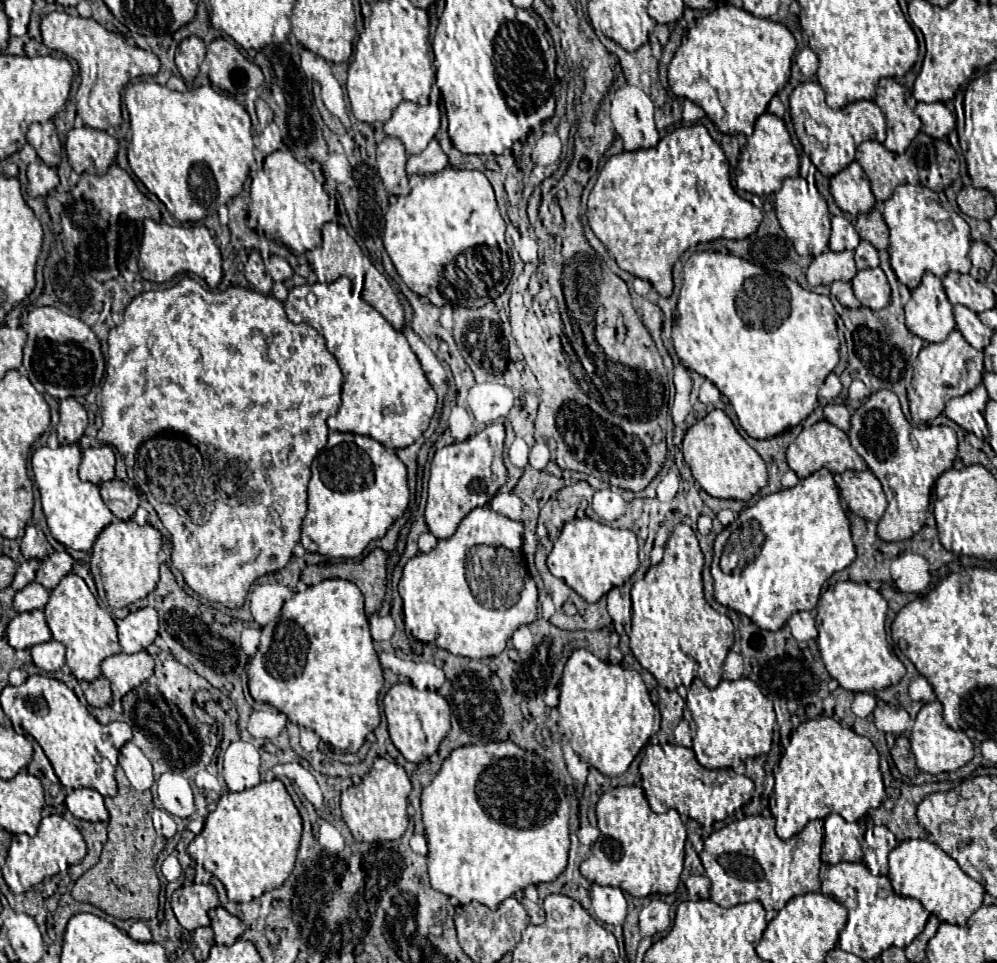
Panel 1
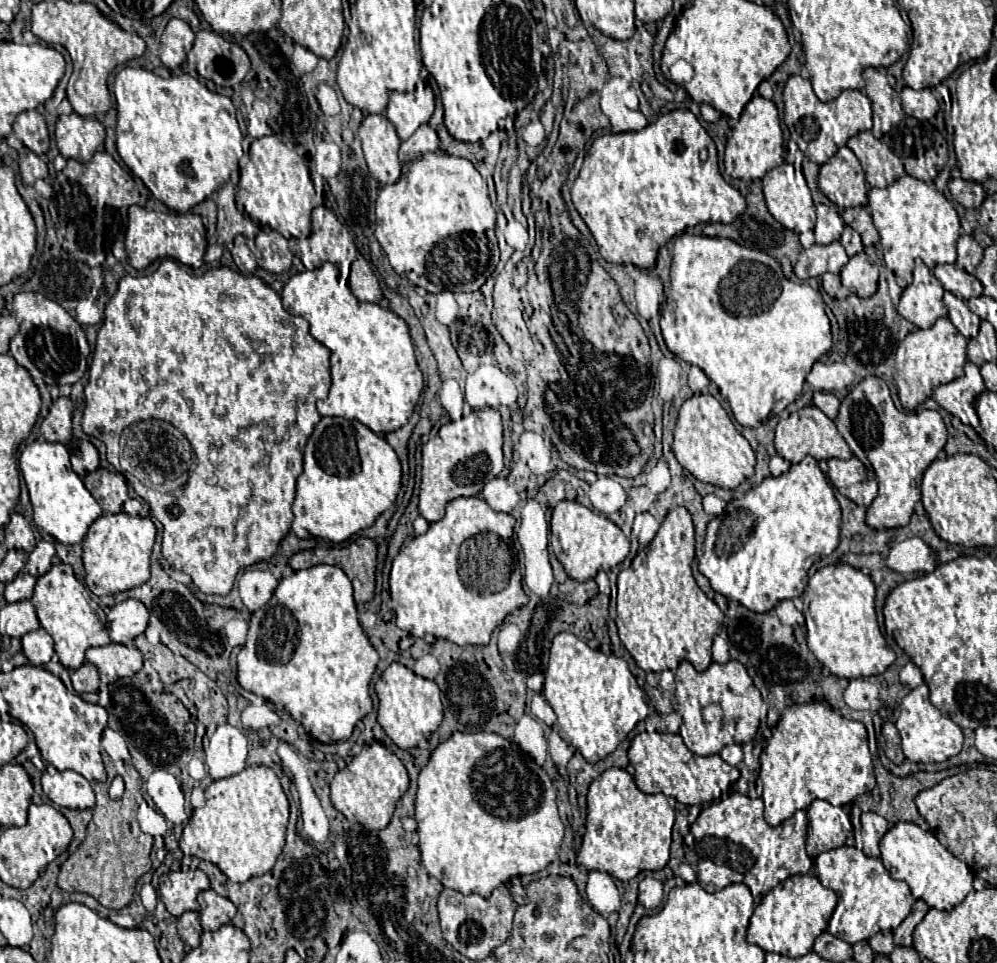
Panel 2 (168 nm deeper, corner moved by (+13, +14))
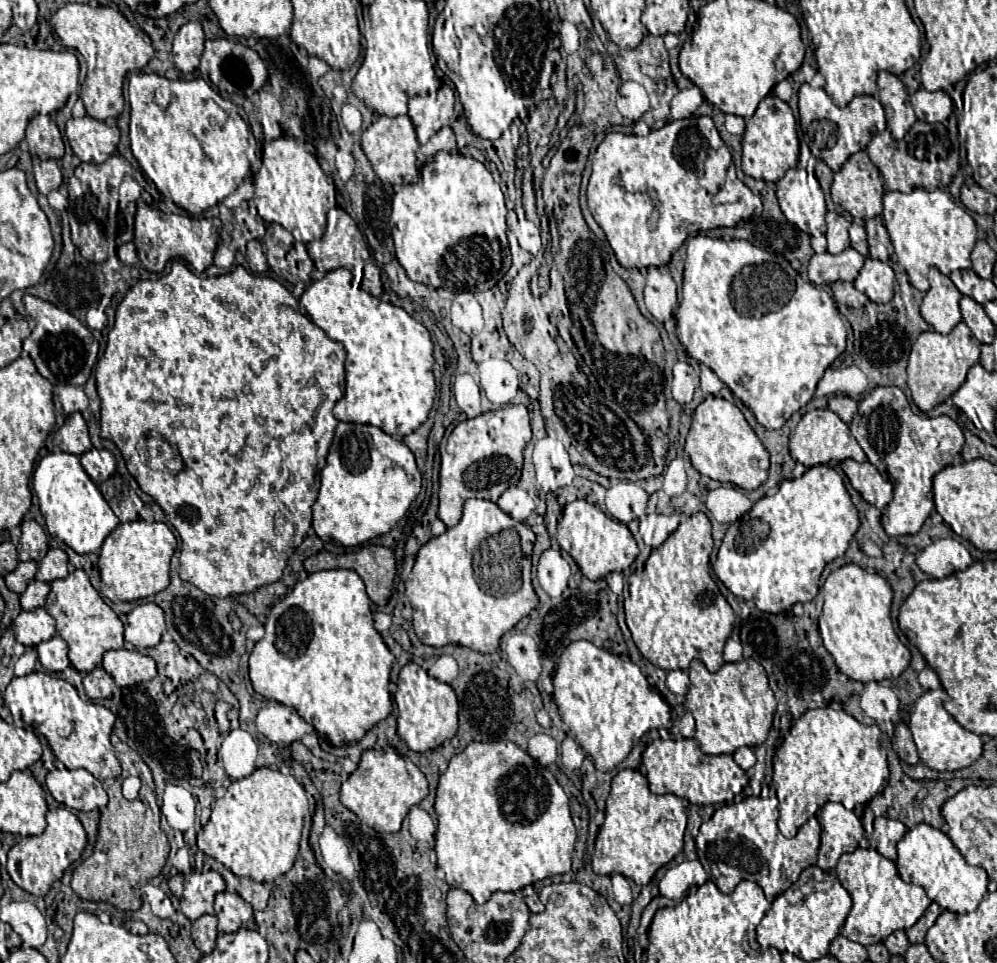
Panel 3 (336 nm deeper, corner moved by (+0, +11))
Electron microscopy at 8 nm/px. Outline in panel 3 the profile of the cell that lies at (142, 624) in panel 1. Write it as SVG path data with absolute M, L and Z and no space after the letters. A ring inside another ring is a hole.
M142 603L128 613L124 637L136 649L144 651L156 647L164 631L166 631L164 611L156 603Z

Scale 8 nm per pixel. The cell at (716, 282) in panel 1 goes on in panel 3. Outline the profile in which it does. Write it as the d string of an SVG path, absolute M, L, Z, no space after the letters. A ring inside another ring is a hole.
M699 233L696 237L688 237L686 247L688 247L688 257L686 257L686 263L684 263L682 301L680 301L680 307L676 311L676 335L678 335L680 343L686 347L686 351L688 351L690 357L694 357L698 363L708 365L730 387L730 391L736 397L740 397L746 407L752 409L752 413L756 415L756 419L758 419L760 425L764 425L766 429L780 429L790 419L792 413L796 413L800 407L804 407L812 399L814 389L816 389L816 383L820 381L820 377L824 375L824 371L834 363L834 359L846 347L846 327L844 327L844 321L840 317L838 307L834 307L834 299L820 286L816 286L810 283L810 281L802 279L802 275L796 269L792 269L792 265L784 257L774 255L774 253L768 253L764 249L758 249L752 243L744 241L744 239L730 239L730 241L725 241L720 238L712 239L712 237L707 237L703 233Z

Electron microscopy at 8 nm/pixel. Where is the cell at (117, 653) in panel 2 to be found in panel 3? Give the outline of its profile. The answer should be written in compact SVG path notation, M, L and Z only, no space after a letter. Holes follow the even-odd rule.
M118 649L104 653L104 669L118 687L146 683L156 677L156 663L152 657L138 651Z

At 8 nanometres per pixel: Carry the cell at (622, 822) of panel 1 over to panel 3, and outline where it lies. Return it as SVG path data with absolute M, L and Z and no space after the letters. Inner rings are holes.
M622 769L612 779L612 791L606 801L606 821L596 837L592 869L596 875L620 873L636 885L648 885L656 871L682 851L684 829L686 809L680 797L670 793L652 795L640 771Z

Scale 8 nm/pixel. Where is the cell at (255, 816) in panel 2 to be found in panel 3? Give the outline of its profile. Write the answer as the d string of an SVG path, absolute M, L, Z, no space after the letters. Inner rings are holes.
M260 767L252 775L232 781L224 797L214 801L210 821L197 834L198 849L218 859L238 877L274 881L294 865L302 819L308 809L306 791L292 775Z

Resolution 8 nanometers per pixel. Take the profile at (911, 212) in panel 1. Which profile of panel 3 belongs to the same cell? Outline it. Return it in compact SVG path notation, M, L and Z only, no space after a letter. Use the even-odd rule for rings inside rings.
M914 189L908 195L888 191L884 195L882 219L898 255L898 263L906 269L912 287L918 291L928 291L930 267L936 267L942 275L950 275L956 269L972 269L970 253L976 243L976 223L946 189Z

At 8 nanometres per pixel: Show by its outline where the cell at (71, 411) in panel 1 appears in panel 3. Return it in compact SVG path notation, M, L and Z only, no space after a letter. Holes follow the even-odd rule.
M80 413L70 415L66 419L66 423L56 431L54 445L60 451L72 453L72 455L82 455L88 449L92 449L92 443L90 443L90 437L88 437L88 427L86 427Z

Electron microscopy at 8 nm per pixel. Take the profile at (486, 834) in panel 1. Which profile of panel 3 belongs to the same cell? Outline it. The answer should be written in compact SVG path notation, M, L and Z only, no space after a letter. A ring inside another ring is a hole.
M512 741L470 743L462 753L450 759L436 791L436 855L438 867L446 873L450 887L464 889L476 903L484 903L496 891L518 891L526 885L552 875L570 871L576 829L568 807L568 797L554 775L536 763L524 749Z

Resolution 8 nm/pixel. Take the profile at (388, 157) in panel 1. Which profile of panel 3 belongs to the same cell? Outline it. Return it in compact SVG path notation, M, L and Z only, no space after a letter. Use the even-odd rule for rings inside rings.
M382 115L362 133L362 151L368 157L376 177L385 184L402 186L416 183L420 179L416 149L418 149L418 139L416 139L416 131L408 115L394 117L394 119Z

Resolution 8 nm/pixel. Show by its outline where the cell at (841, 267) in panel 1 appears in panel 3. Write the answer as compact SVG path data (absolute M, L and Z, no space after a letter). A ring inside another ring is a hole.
M848 247L846 251L832 255L832 253L822 253L822 255L812 255L810 265L808 265L808 277L814 285L824 285L824 283L834 283L838 279L842 281L854 281L864 265L864 257Z

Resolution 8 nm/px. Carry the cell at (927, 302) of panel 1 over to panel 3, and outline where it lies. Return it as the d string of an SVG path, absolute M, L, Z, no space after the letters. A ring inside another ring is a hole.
M930 269L928 279L930 279L930 291L922 301L920 313L938 333L946 335L962 321L958 307L962 293L938 269Z

